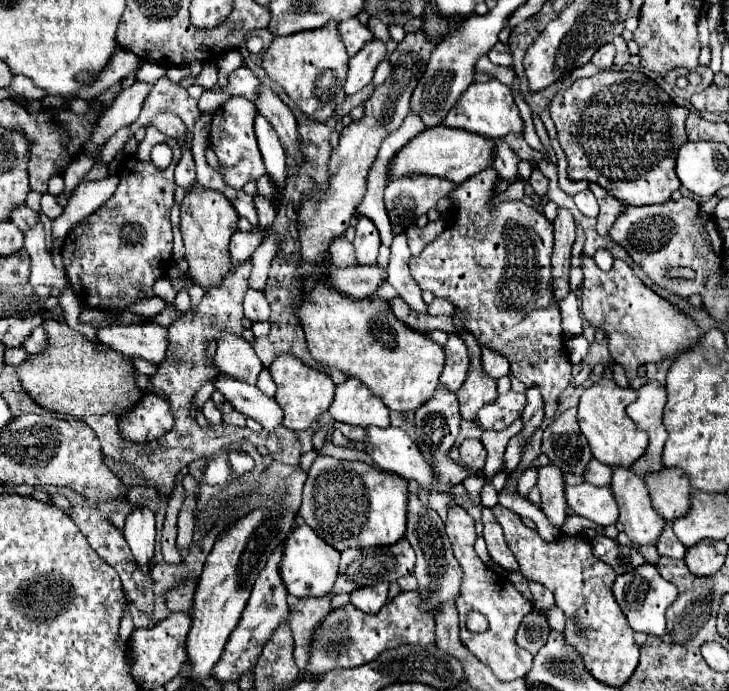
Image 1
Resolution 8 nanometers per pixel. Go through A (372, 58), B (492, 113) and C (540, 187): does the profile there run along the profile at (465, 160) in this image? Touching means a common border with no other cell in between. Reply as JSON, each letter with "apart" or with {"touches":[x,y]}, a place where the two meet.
{"A":"apart","B":{"touches":[469,131]},"C":"apart"}

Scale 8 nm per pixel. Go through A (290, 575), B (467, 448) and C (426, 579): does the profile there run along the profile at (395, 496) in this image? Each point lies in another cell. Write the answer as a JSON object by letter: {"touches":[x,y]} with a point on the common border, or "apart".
{"A":{"touches":[320,537]},"B":"apart","C":{"touches":[406,514]}}

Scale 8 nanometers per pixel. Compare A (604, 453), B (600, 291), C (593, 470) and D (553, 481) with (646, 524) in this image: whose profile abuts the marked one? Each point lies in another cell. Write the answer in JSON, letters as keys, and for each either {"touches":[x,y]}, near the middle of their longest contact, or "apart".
{"A":{"touches":[621,466]},"B":"apart","C":{"touches":[611,476]},"D":"apart"}

